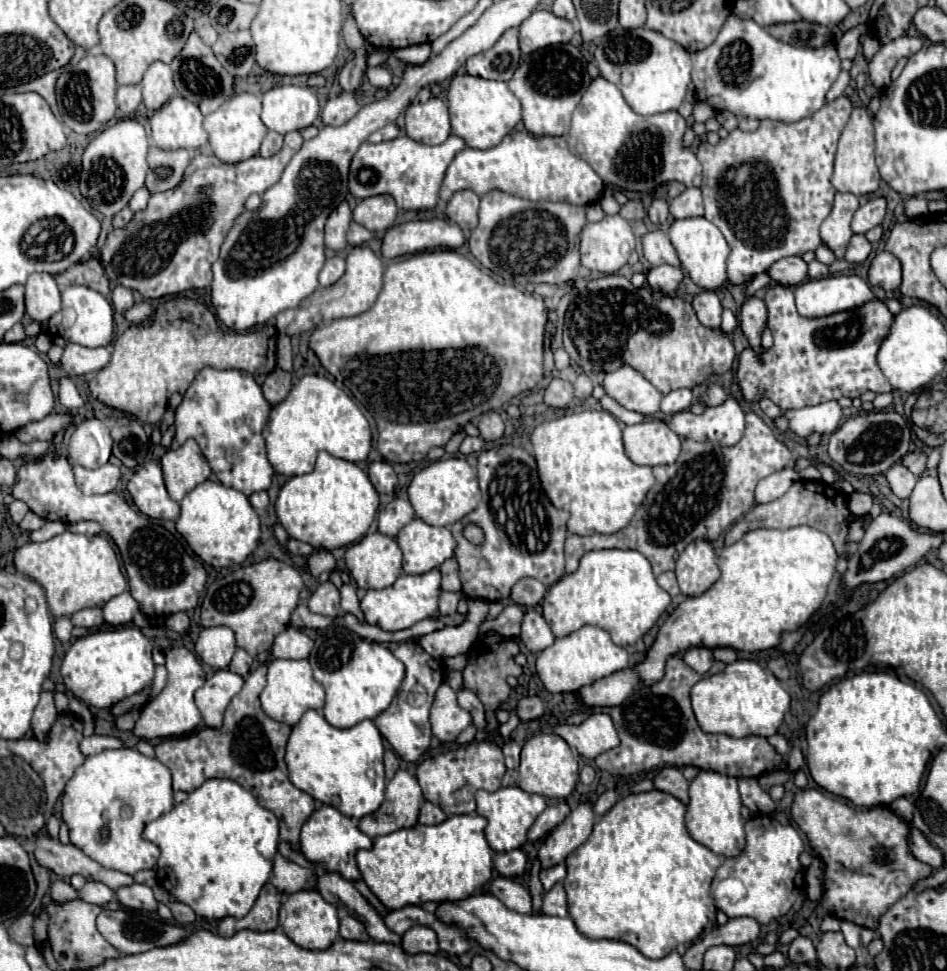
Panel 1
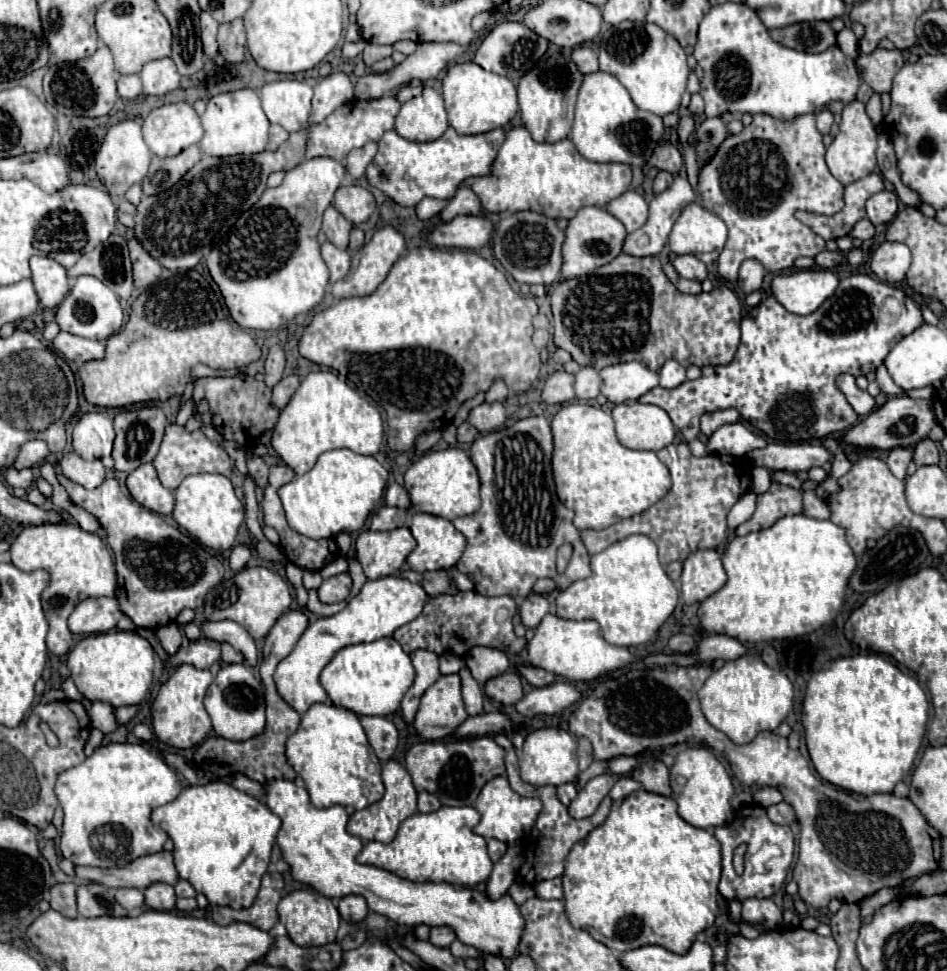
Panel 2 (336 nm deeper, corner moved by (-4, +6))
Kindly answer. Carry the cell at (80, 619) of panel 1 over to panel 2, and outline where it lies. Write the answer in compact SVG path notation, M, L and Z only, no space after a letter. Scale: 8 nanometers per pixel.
M87 598L69 616L69 630L73 634L109 632L121 616L123 612L115 598Z

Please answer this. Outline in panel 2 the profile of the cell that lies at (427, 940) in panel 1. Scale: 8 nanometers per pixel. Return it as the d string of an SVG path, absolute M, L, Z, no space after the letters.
M439 926L439 928L431 928L431 936L429 936L429 942L433 946L441 946L441 948L447 948L453 940L455 940L455 932L447 926Z

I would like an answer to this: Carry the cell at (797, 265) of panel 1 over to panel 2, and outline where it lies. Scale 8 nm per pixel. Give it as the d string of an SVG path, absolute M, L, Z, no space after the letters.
M823 250L823 252L819 252L819 254L815 256L815 264L817 264L819 268L827 268L827 270L839 266L841 262L845 262L843 252L829 252L829 250Z

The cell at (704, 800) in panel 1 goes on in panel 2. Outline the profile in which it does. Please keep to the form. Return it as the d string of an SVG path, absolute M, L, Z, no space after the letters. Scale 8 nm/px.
M687 748L677 754L677 760L671 768L671 788L673 800L679 806L679 816L697 828L719 828L727 826L733 818L731 798L733 782L725 766L709 748Z

